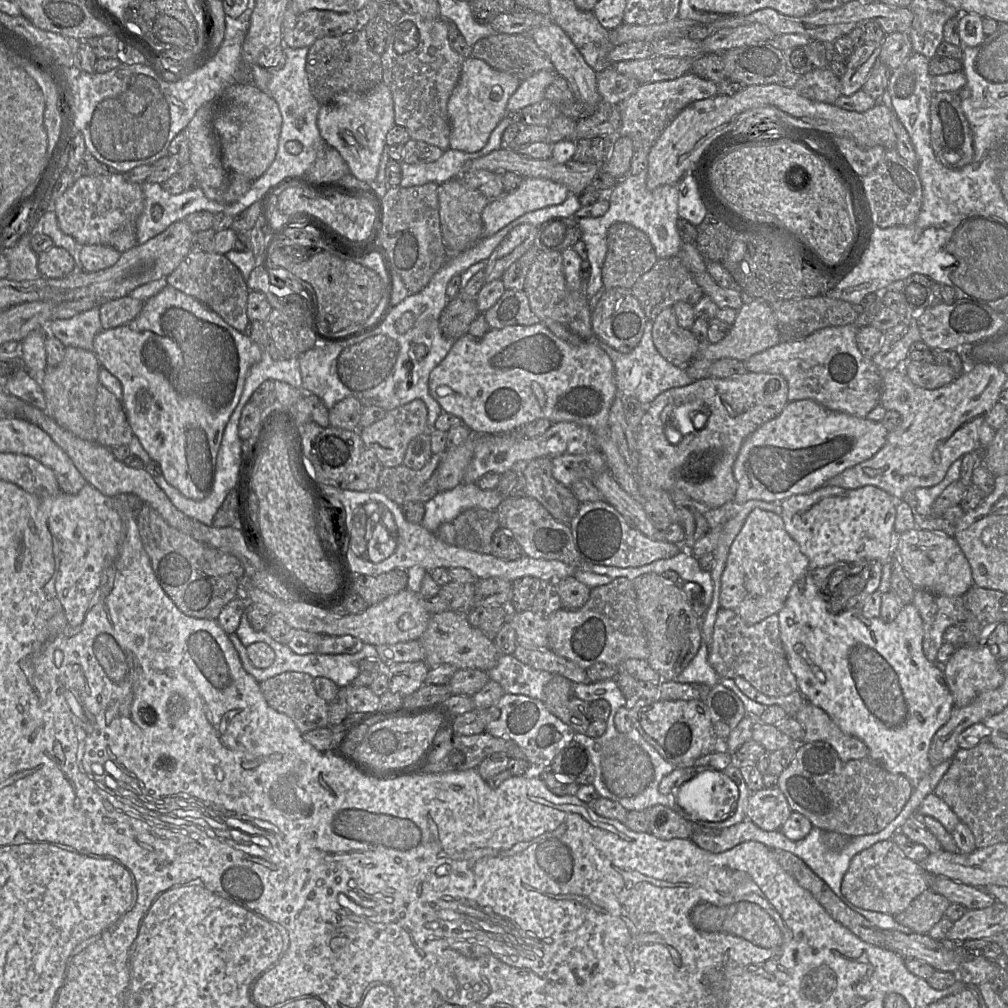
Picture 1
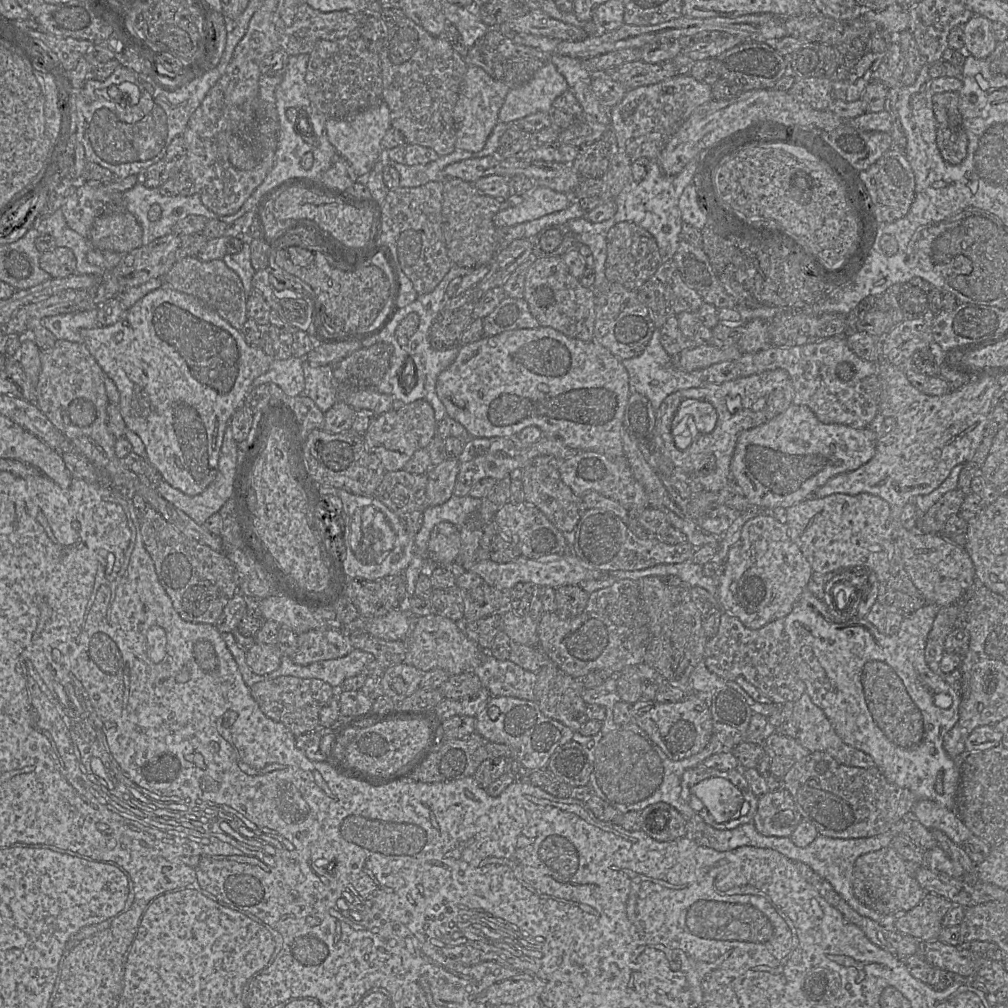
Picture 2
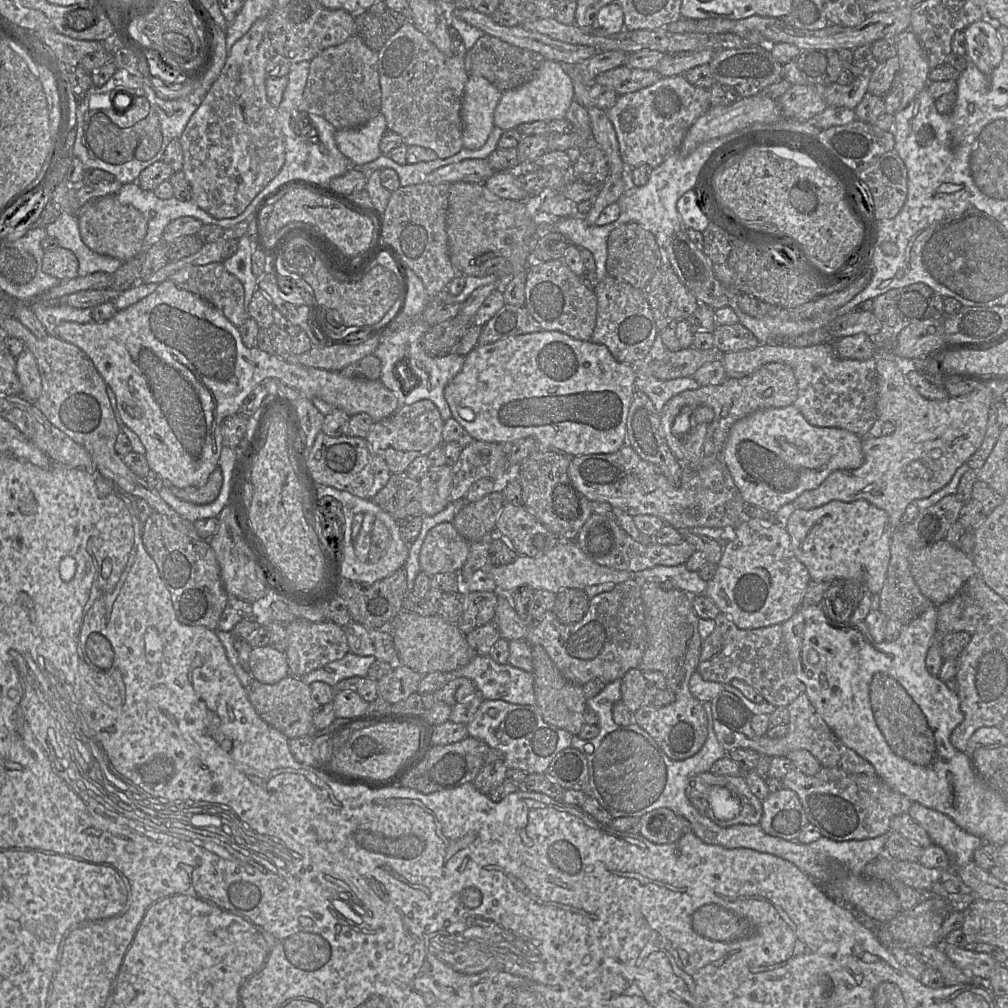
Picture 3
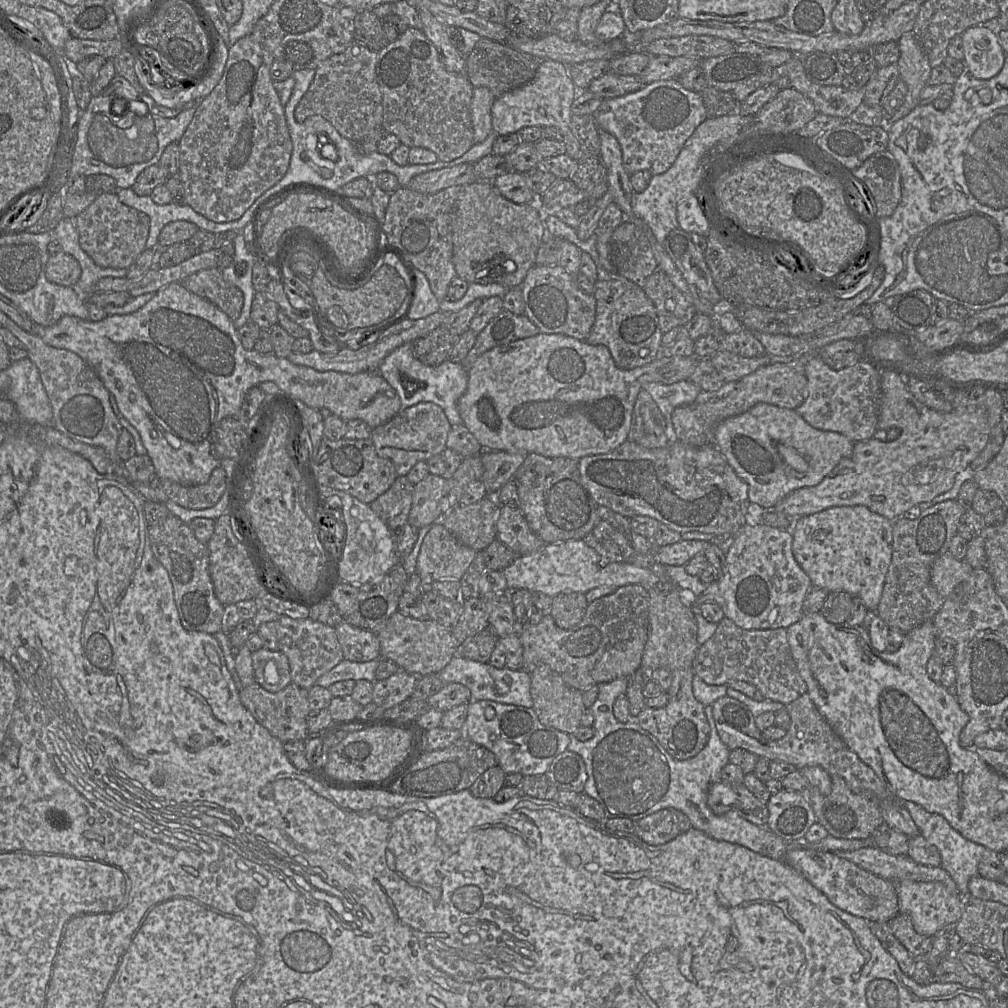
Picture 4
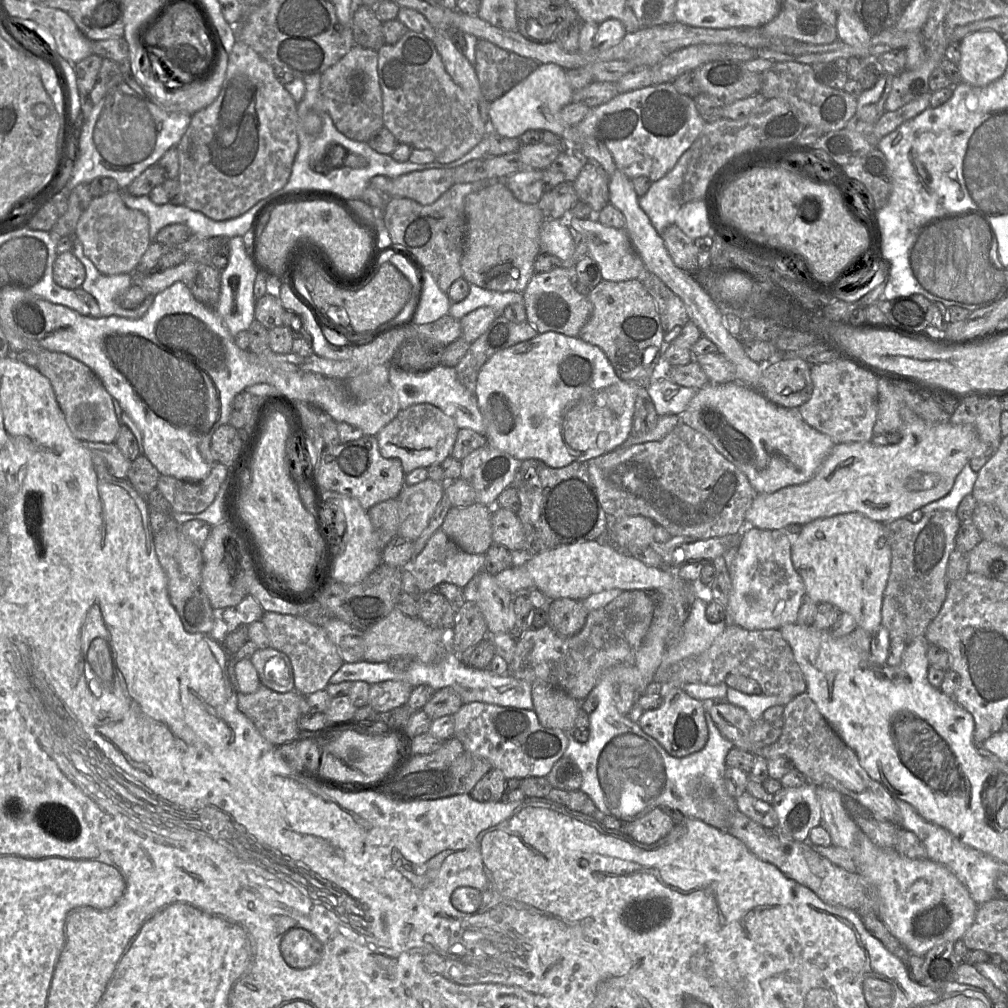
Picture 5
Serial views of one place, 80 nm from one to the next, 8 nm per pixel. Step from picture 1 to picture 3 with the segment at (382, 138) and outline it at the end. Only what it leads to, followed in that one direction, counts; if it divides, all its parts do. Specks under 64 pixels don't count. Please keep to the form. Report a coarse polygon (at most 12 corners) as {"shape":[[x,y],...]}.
{"shape":[[380,112],[334,139],[353,166],[382,155],[387,130]]}

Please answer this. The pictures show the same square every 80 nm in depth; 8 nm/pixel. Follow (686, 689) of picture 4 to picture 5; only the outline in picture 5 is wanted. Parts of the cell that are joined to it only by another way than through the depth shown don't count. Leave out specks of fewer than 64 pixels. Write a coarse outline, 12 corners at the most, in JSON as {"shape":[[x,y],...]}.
{"shape":[[666,688],[637,724],[674,757],[708,739],[704,703]]}

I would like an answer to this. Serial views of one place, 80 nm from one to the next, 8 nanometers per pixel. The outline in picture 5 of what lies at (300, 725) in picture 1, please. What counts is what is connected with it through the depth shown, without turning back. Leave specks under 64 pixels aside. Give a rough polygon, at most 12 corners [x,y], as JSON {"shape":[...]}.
{"shape":[[260,686],[238,709],[274,746],[299,740],[306,696]]}

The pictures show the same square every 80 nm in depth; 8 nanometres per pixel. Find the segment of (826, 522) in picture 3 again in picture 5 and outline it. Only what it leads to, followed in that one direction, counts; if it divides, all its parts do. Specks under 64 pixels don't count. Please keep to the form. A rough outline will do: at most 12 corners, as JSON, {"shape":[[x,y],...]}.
{"shape":[[815,519],[793,538],[806,597],[882,626],[884,523]]}

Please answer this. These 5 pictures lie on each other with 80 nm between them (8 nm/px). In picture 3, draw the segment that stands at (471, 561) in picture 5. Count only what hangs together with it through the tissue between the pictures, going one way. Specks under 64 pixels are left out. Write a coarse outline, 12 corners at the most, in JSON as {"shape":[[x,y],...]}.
{"shape":[[451,522],[429,530],[421,571],[459,573],[470,543]]}

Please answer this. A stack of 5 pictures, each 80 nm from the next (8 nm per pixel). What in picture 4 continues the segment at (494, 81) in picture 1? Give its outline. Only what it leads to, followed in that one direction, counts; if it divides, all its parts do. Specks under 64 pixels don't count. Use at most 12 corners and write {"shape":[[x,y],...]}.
{"shape":[[486,87],[473,90],[471,120],[474,144],[493,131],[496,97]]}

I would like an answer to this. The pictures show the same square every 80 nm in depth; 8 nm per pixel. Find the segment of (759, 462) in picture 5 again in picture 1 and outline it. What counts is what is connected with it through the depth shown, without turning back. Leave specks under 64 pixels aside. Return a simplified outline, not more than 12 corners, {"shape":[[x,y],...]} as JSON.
{"shape":[[788,402],[743,442],[733,503],[811,493],[882,422]]}

